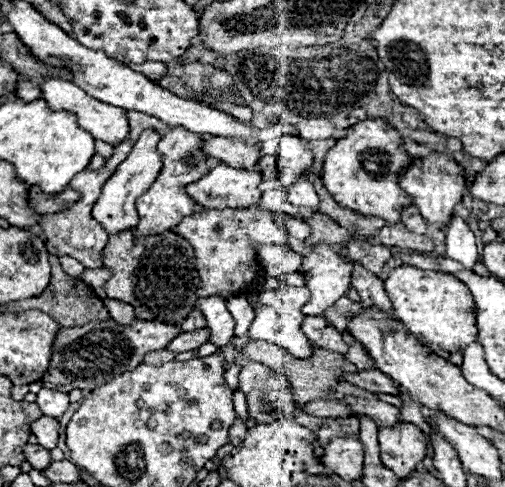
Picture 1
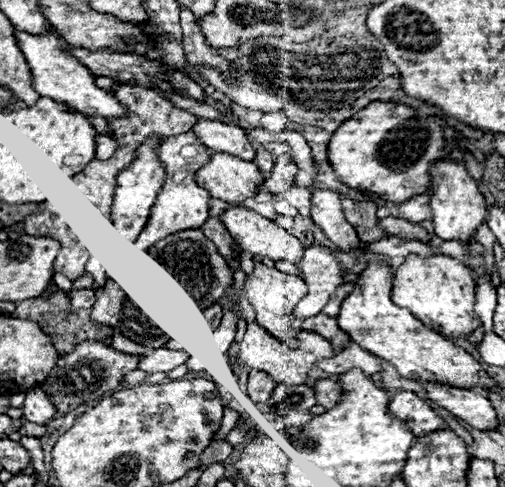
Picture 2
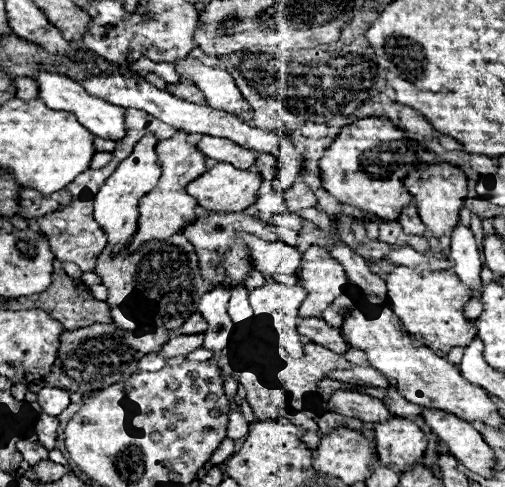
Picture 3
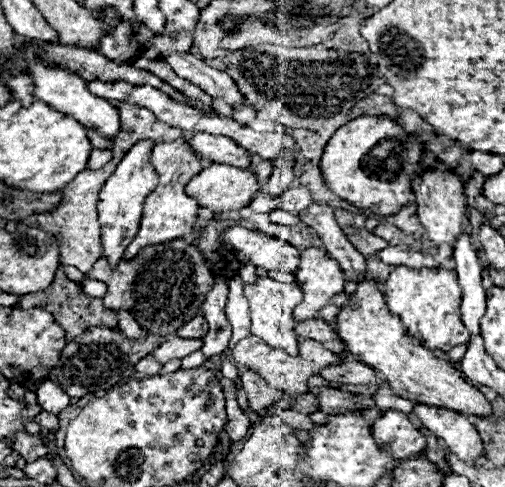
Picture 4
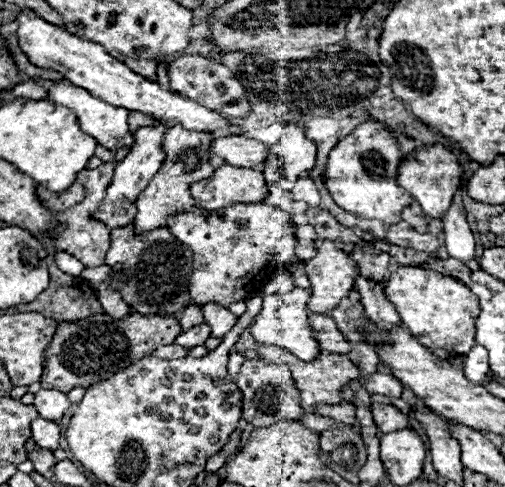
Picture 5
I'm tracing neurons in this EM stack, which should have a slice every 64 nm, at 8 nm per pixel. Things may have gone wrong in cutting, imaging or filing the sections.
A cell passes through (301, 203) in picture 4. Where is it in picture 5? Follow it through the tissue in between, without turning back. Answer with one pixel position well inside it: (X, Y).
(305, 190)

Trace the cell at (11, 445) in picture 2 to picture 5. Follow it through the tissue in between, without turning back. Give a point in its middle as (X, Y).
(42, 458)

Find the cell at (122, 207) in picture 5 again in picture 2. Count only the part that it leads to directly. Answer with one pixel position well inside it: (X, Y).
(139, 185)

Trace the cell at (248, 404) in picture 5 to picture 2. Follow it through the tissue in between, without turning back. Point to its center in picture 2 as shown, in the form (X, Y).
(260, 388)

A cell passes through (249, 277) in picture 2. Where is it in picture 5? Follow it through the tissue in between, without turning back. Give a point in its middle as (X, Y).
(283, 322)

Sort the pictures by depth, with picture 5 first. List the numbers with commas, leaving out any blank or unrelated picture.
5, 1, 3, 4, 2

